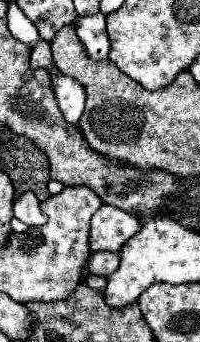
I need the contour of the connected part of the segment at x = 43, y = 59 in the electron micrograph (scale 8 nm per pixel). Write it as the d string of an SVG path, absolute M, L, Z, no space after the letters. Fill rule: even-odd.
M37 40L35 46L31 48L30 64L32 70L27 71L25 80L31 79L33 70L37 68L47 68L47 70L57 72L57 68L53 66L53 58L51 58L51 46L45 40Z

